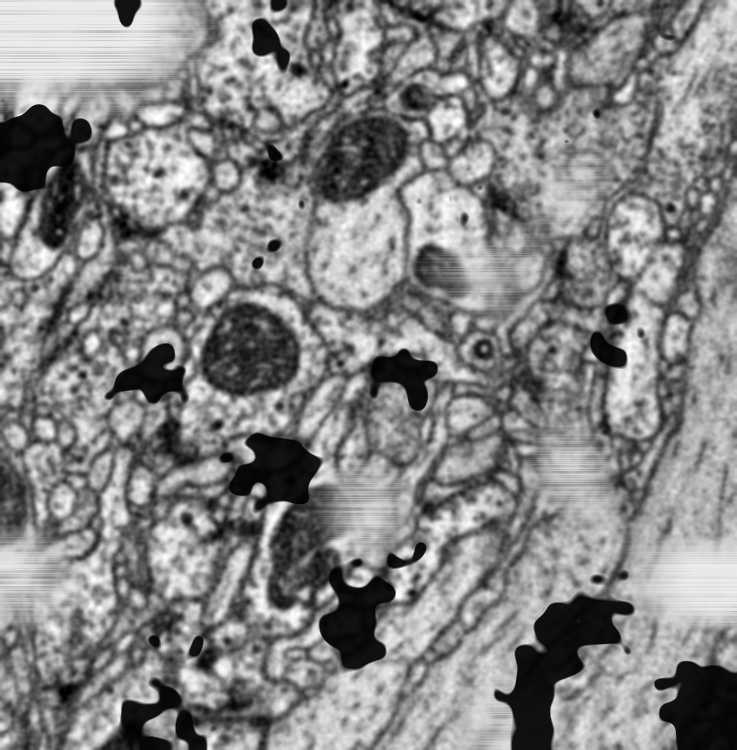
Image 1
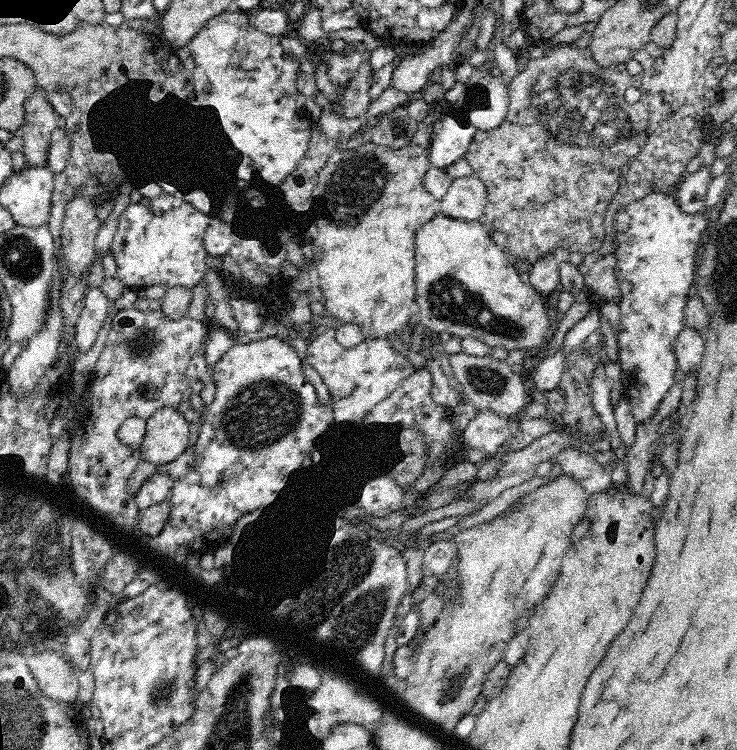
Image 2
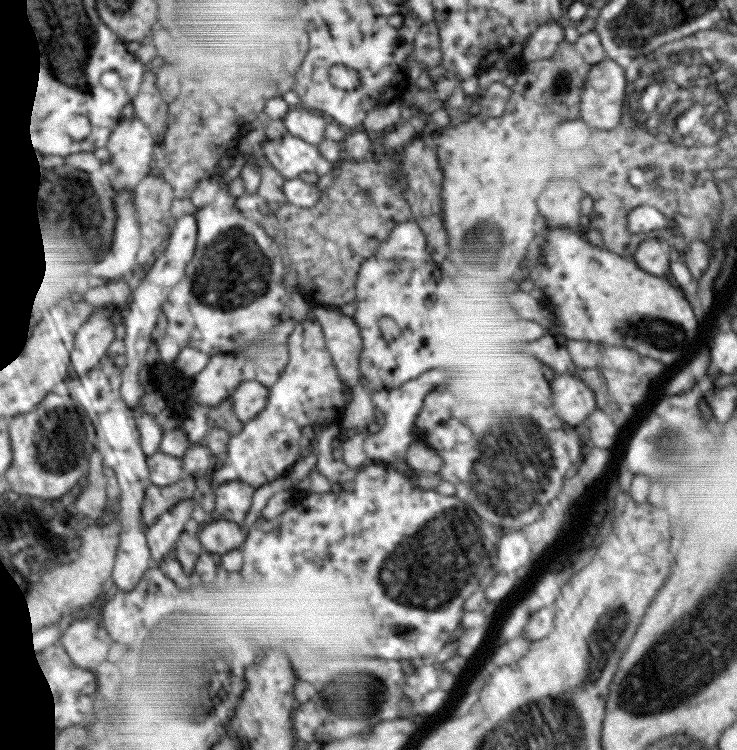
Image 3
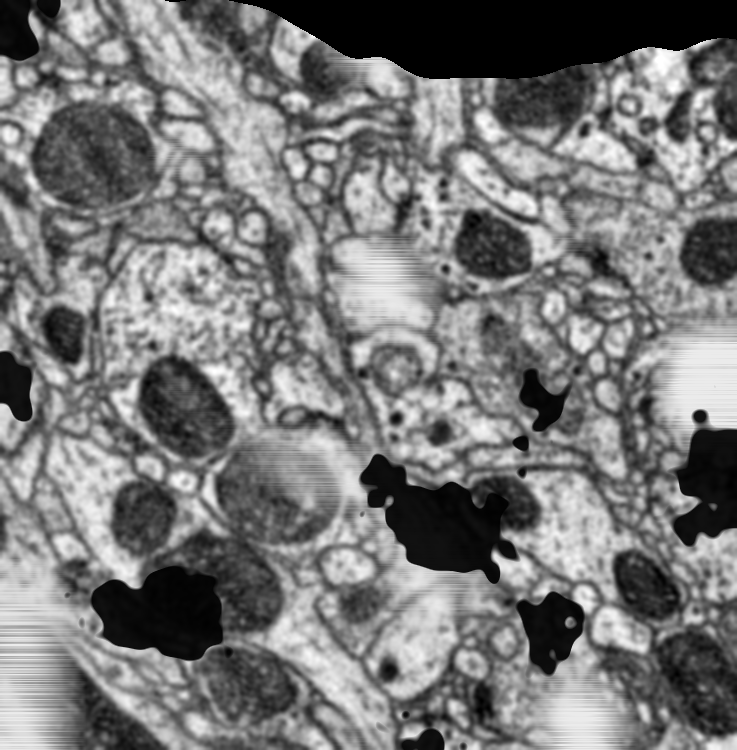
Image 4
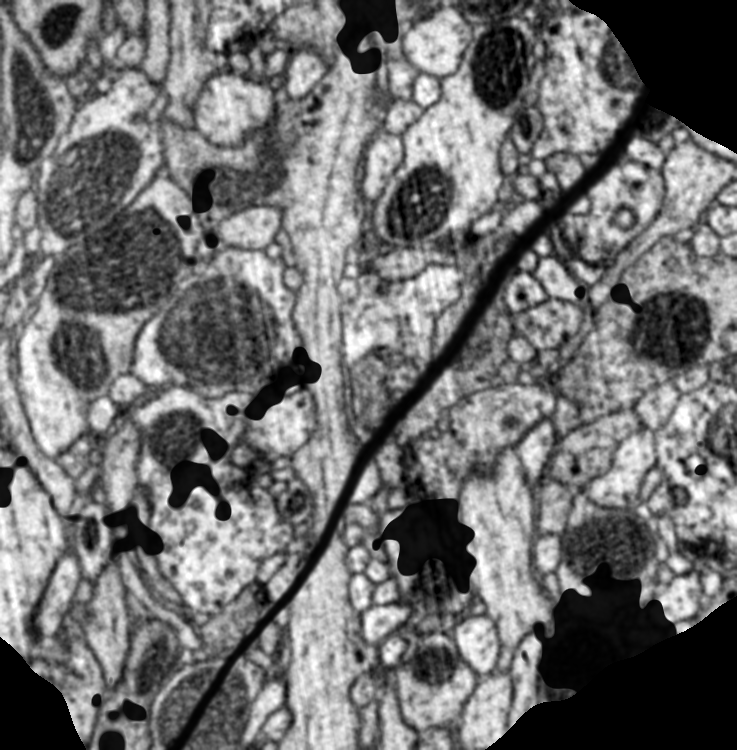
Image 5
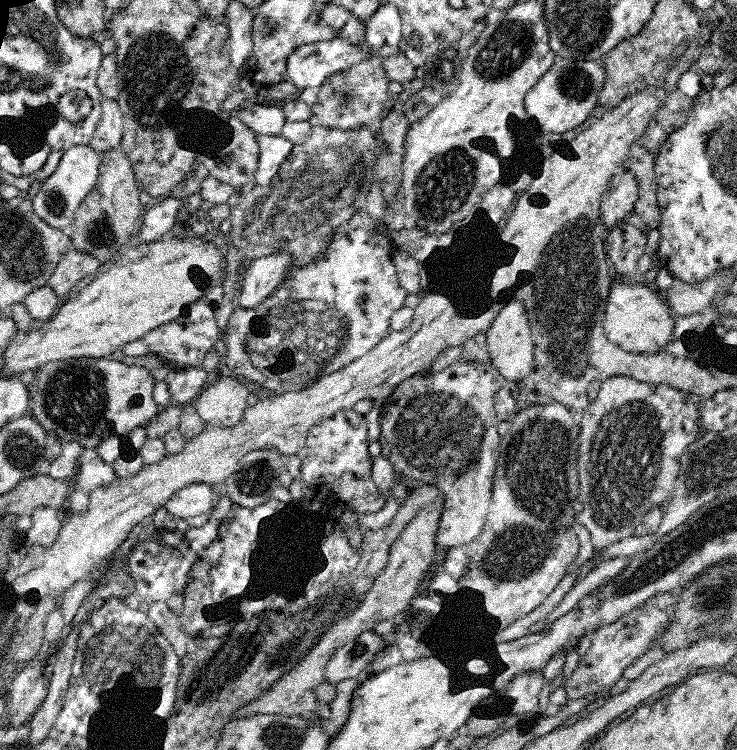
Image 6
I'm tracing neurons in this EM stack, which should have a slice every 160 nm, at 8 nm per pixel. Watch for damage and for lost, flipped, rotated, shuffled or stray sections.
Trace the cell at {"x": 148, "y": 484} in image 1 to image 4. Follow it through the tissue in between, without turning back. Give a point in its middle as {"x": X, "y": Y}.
{"x": 252, "y": 226}

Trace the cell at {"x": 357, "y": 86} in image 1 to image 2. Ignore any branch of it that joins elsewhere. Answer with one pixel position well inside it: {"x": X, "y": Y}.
{"x": 341, "y": 66}

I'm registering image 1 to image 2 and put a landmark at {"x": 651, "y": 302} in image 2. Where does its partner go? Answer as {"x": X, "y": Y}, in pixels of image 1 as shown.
{"x": 646, "y": 302}

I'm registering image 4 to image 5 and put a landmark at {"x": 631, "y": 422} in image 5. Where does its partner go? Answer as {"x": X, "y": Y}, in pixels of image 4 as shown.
{"x": 614, "y": 194}

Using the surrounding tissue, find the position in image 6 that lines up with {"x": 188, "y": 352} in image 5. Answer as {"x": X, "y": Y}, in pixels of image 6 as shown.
{"x": 437, "y": 478}

